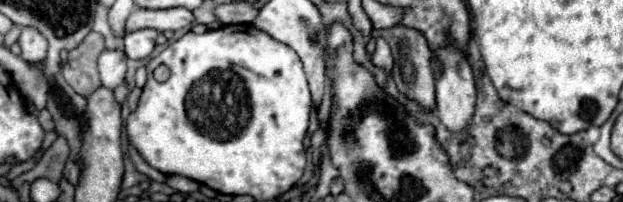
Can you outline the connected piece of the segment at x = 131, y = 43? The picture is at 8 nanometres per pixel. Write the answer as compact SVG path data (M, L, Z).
M140 29L124 35L124 53L130 59L146 59L156 47L156 35L154 29Z

